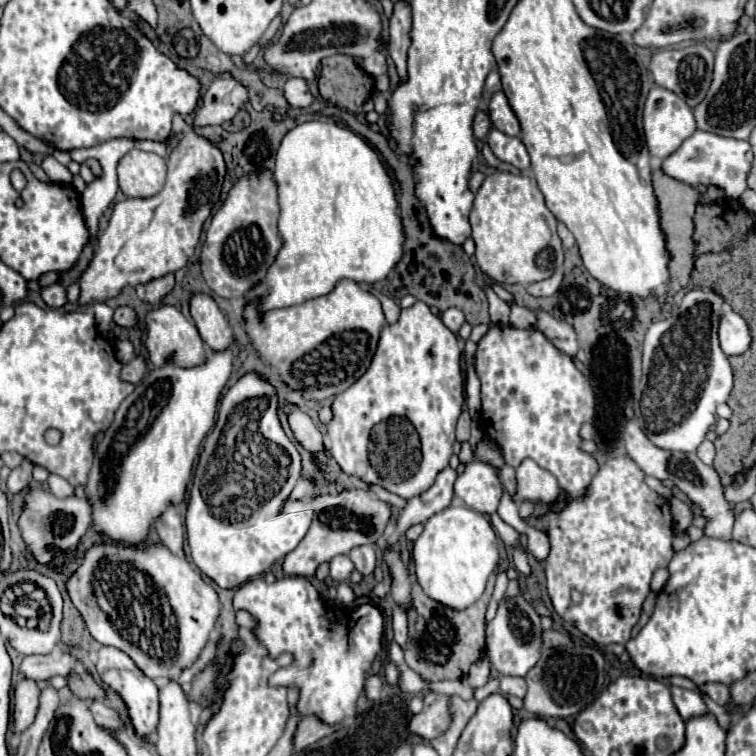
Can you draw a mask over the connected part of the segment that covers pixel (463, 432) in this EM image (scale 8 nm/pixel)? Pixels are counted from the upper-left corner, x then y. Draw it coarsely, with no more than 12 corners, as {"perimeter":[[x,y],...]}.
{"perimeter":[[464,409],[456,425],[456,439],[468,441],[470,415]]}

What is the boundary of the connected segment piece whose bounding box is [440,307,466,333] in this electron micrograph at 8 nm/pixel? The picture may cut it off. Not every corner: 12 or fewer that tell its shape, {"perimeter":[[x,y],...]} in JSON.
{"perimeter":[[446,309],[440,319],[450,331],[466,321],[460,309]]}

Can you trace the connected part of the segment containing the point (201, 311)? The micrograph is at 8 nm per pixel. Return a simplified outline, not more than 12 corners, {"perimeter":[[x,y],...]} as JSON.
{"perimeter":[[194,295],[190,313],[212,351],[236,349],[212,297]]}

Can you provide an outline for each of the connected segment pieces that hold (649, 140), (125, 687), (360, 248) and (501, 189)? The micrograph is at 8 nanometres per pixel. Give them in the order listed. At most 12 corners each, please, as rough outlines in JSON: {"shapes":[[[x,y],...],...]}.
{"shapes":[[[654,85],[644,105],[650,155],[668,157],[696,131],[692,109]],[[116,647],[96,671],[122,697],[136,737],[156,731],[158,687]],[[323,116],[275,157],[260,313],[378,283],[404,251],[378,153]],[[496,171],[470,213],[476,263],[500,285],[564,263],[534,179]]]}

